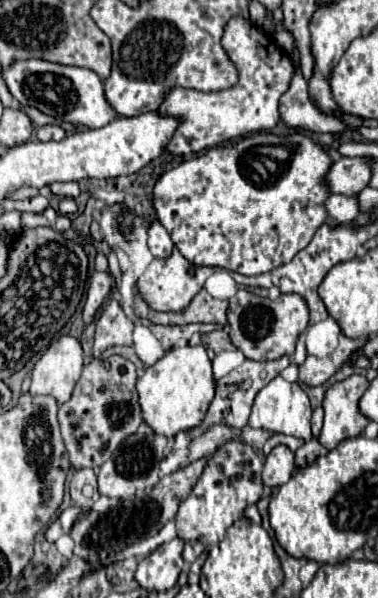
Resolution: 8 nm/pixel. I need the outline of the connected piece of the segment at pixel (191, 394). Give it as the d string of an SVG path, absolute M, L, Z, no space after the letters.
M202 344L168 350L156 364L146 368L138 378L136 390L140 394L142 416L146 424L164 436L176 436L180 430L190 430L202 422L210 402L214 400L216 380L212 374L212 360Z

